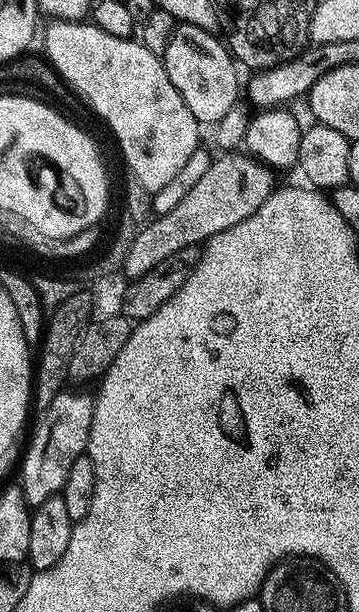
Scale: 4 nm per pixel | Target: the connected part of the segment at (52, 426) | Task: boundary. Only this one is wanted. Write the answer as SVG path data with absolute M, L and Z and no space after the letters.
M63 390L41 413L42 421L39 422L38 429L30 440L30 449L22 460L20 487L27 504L37 506L61 493L72 462L86 452L93 409L94 396L91 393Z

